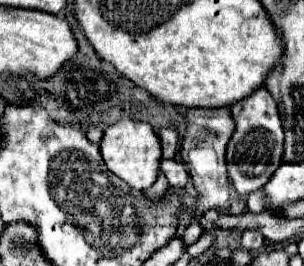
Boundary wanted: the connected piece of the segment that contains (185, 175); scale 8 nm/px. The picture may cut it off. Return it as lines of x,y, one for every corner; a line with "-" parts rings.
170,159
170,161
162,161
162,173
166,175
168,183
174,187
174,189
184,189
186,183
190,181
190,173
186,169
186,165
178,159

